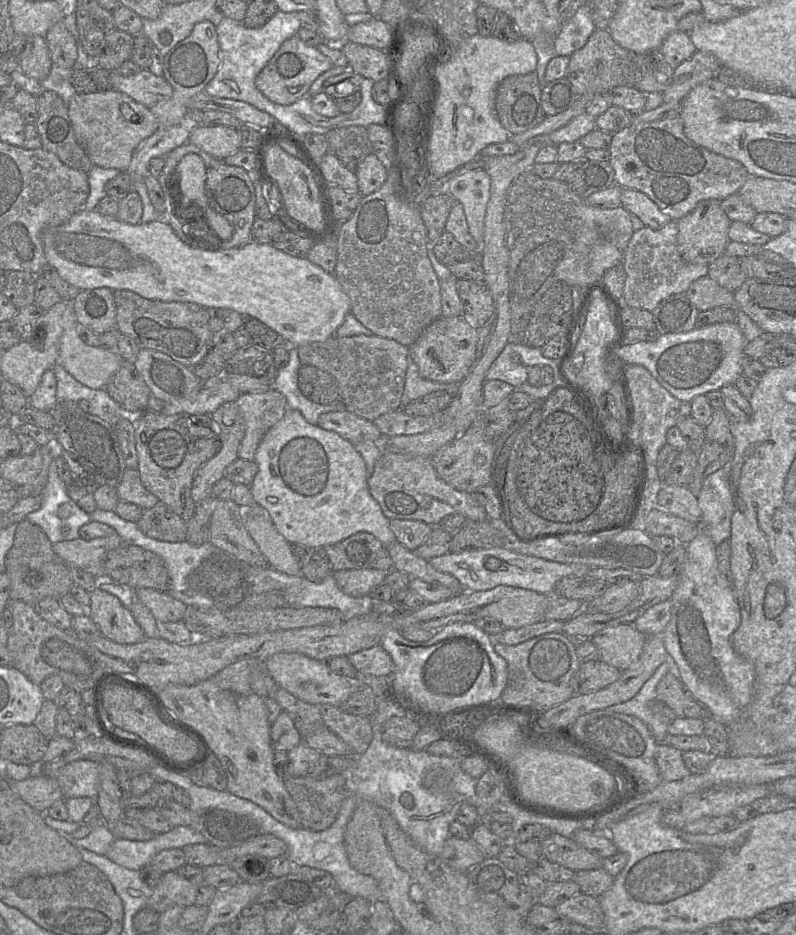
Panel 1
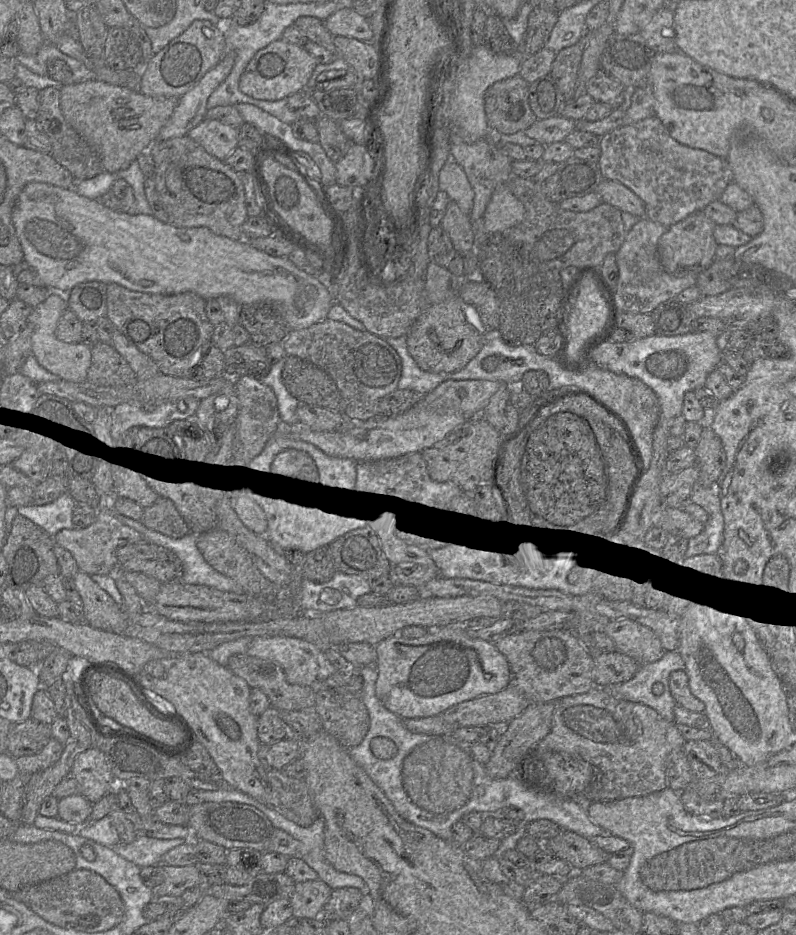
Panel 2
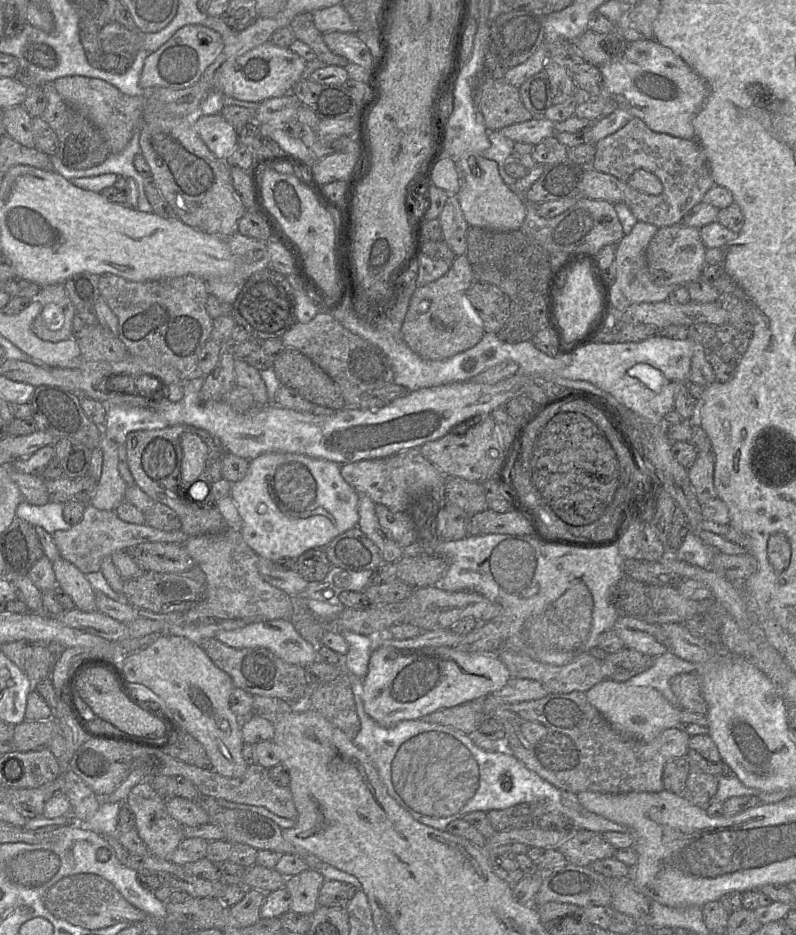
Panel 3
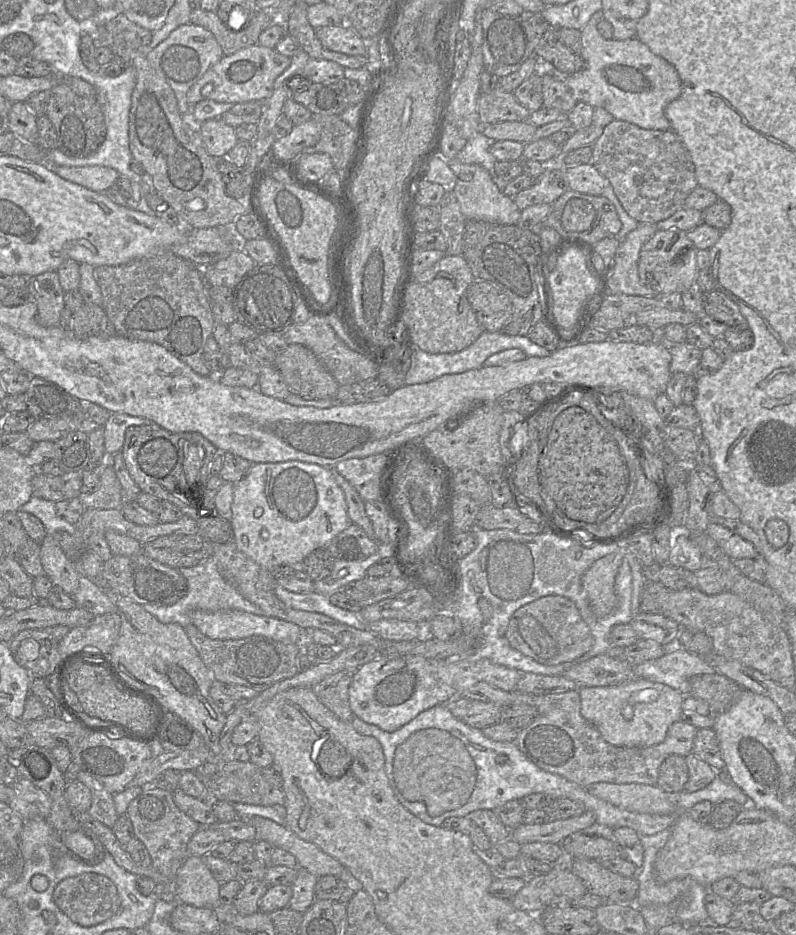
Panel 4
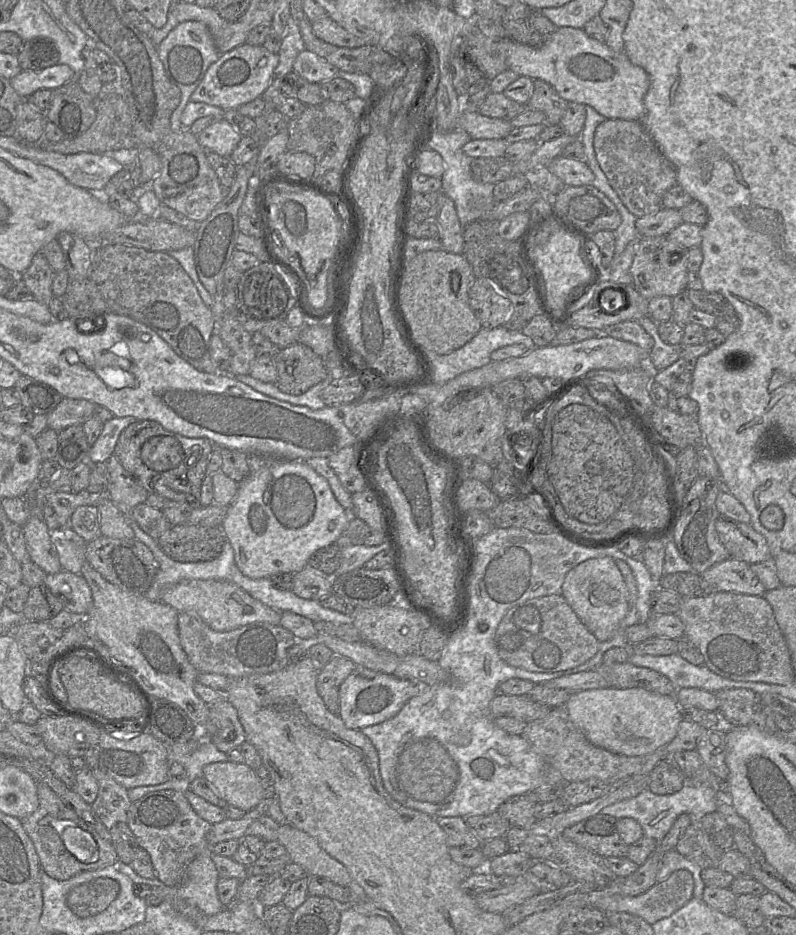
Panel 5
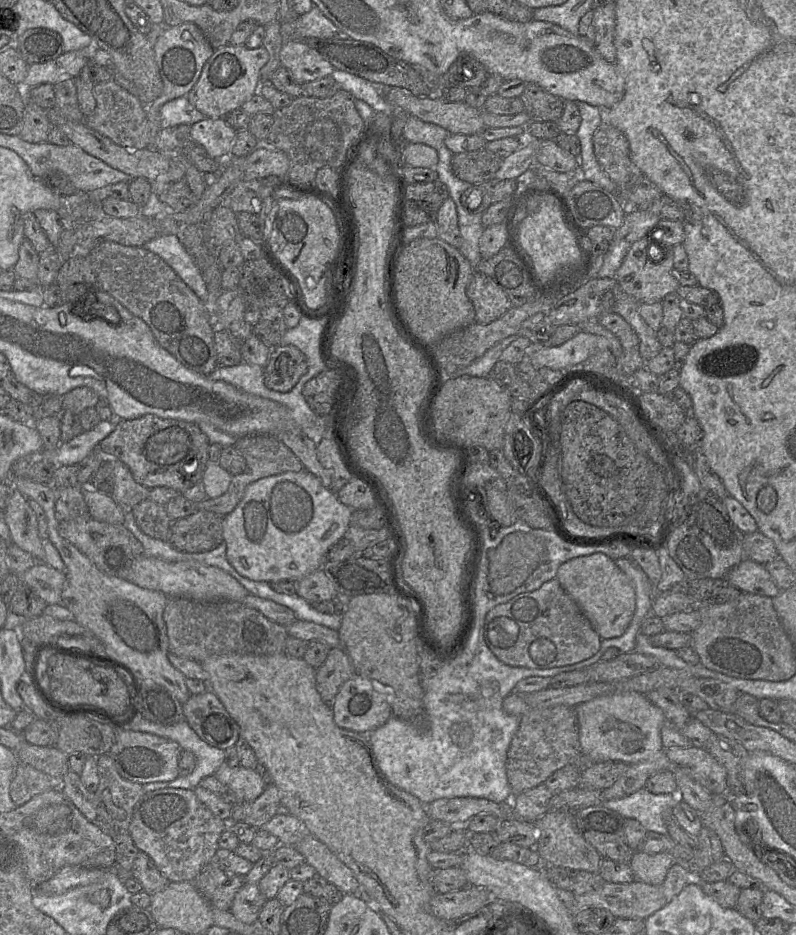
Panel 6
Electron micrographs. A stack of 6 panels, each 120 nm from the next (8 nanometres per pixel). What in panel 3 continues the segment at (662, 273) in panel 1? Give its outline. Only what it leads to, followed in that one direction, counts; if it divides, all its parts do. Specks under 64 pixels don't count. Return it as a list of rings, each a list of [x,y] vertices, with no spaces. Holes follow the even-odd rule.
[[[637,221],[632,231],[624,235],[617,243],[615,251],[616,278],[611,287],[612,311],[623,311],[637,303],[667,301],[669,294],[680,286],[659,286],[653,283],[646,261],[649,242],[658,231],[658,227]]]

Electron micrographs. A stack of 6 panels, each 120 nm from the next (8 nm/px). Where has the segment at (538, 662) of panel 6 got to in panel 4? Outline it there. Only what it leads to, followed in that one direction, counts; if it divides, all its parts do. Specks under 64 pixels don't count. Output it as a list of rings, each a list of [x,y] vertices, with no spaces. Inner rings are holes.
[[[558,595],[541,597],[516,610],[509,621],[506,638],[512,648],[545,666],[573,661],[593,645],[592,632],[576,605]]]

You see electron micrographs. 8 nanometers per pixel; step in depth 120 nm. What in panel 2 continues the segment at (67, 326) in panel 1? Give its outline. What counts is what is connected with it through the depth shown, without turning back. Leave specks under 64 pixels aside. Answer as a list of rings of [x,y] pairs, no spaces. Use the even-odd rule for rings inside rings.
[[[50,292],[44,302],[33,308],[33,311],[28,317],[29,324],[33,326],[31,353],[44,368],[59,378],[80,383],[87,380],[92,351],[91,346],[83,342],[67,343],[57,338],[55,334],[57,324],[67,309],[69,308],[66,295],[59,292]]]

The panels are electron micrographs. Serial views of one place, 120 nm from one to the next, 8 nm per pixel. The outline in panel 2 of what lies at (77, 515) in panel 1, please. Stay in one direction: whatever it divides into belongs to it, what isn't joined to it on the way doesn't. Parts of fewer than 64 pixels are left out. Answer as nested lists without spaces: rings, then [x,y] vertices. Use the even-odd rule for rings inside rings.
[[[65,492],[50,504],[18,507],[16,513],[30,520],[54,538],[61,530],[73,529],[72,511],[75,504],[69,493]]]

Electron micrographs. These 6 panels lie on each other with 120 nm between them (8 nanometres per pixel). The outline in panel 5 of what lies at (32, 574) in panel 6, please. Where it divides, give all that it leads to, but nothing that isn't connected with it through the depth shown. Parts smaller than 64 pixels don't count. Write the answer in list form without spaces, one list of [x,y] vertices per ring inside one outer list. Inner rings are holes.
[[[62,570],[47,574],[45,586],[63,603],[64,608],[78,617],[84,617],[93,606],[91,589],[81,574]]]

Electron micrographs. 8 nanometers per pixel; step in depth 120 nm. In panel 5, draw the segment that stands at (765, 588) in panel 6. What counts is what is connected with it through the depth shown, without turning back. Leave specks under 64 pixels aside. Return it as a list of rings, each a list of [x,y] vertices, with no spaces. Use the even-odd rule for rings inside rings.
[[[731,557],[711,566],[701,576],[716,591],[752,596],[765,596],[767,592],[748,563]]]

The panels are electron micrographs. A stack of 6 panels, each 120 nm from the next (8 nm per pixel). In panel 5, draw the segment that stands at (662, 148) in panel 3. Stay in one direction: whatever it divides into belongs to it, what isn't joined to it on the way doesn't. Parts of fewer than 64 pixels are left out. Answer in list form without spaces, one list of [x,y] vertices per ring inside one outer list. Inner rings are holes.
[[[607,119],[594,135],[598,164],[627,209],[637,218],[660,211],[665,193],[677,185],[674,166],[660,152],[640,121]]]

